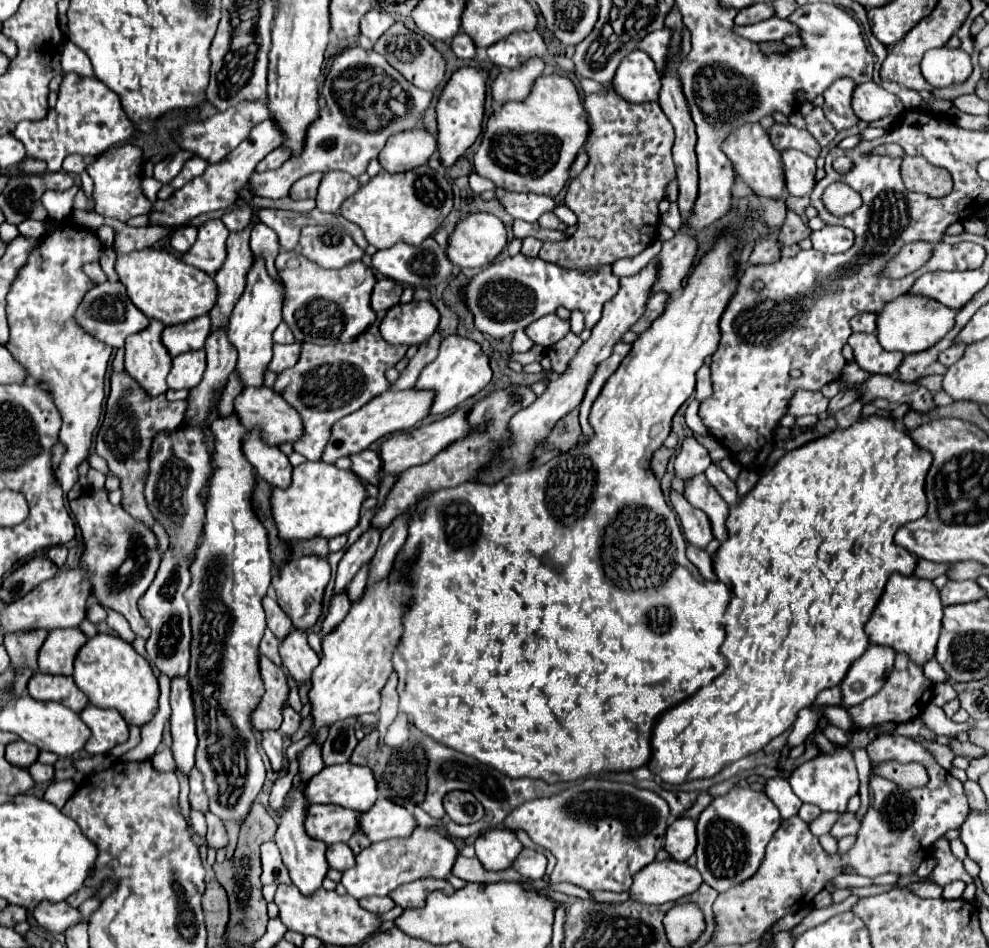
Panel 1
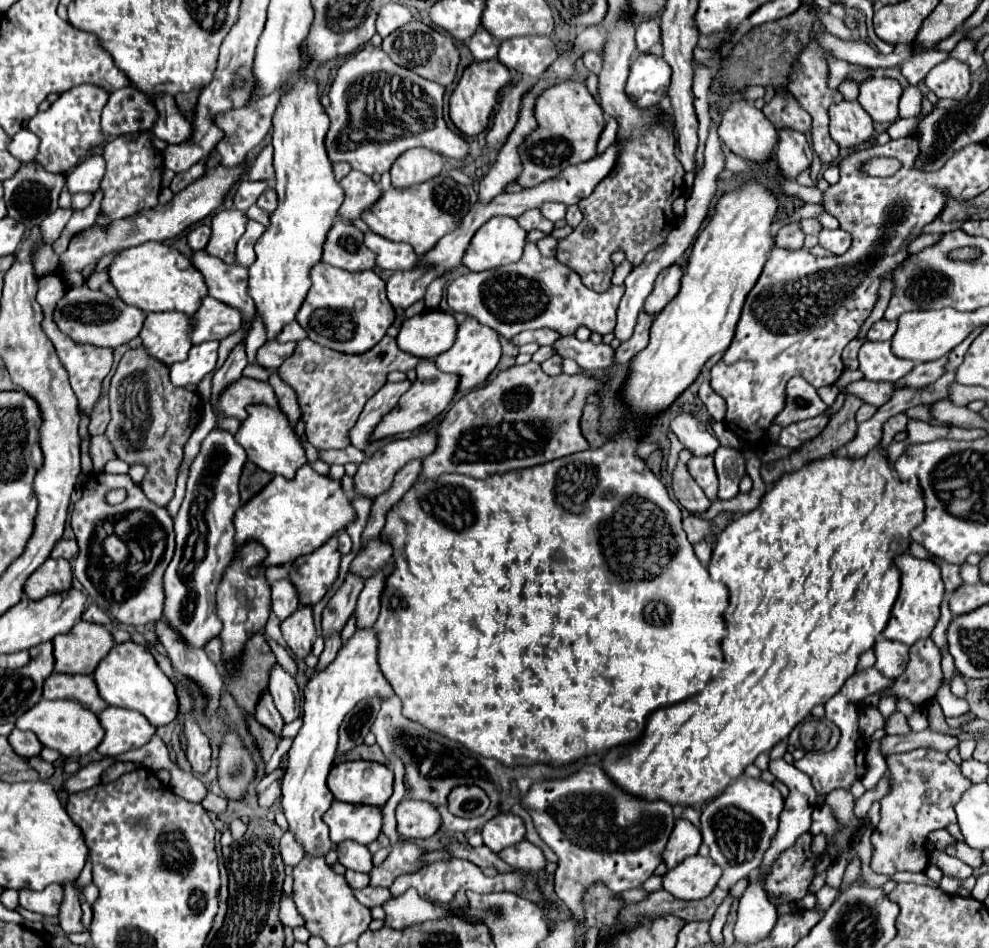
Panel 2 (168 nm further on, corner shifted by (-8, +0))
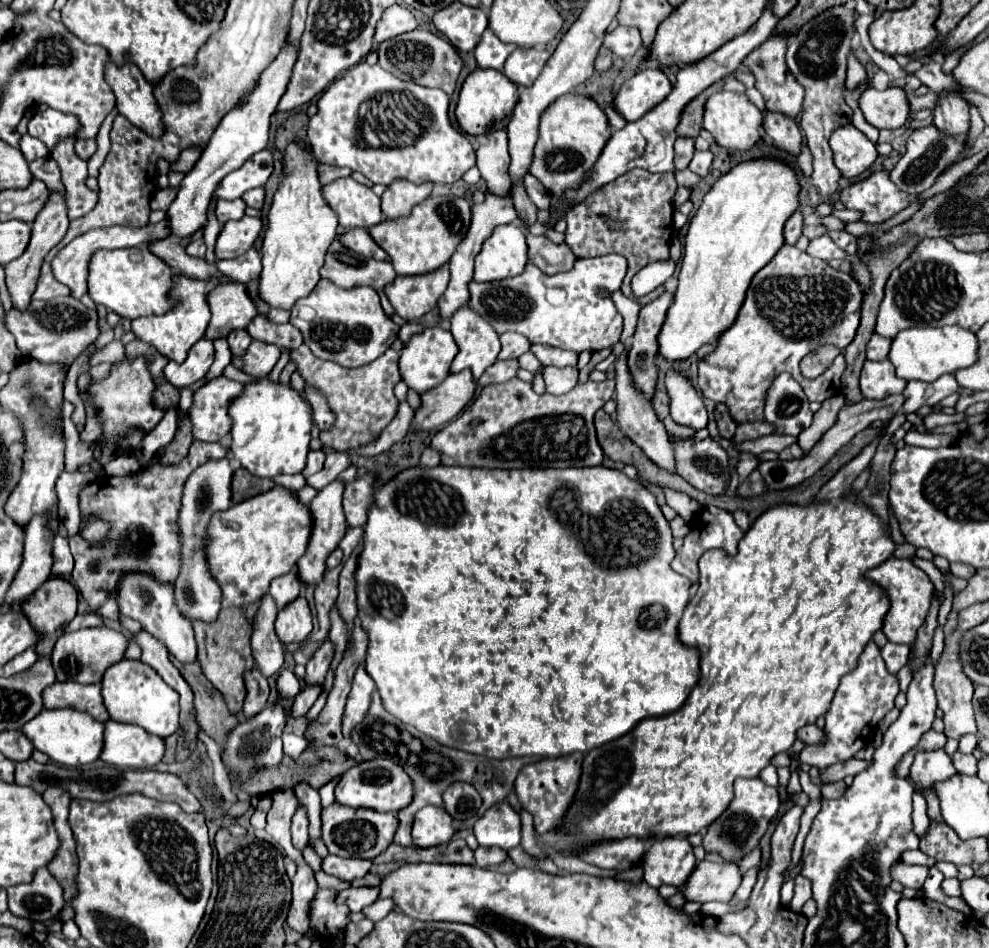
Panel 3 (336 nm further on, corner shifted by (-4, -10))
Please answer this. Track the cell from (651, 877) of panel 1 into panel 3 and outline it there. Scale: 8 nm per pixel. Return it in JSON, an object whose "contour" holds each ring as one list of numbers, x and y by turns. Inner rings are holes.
{"contour":[[702,860,696,864,696,870,688,876,684,886,680,886,680,892,690,902,730,902,736,888,740,886,740,872,738,866,724,864,724,862,712,862]]}

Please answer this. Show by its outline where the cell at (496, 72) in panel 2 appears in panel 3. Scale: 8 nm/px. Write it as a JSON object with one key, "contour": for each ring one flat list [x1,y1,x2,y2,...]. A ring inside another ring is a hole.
{"contour":[[476,68,472,74,468,74,468,78,462,84,458,104,456,104,456,110,454,110,456,122,458,122,462,132,472,134,472,136,480,136,490,128,492,122,508,116,512,112,516,100,518,100,516,84,512,84,512,80,508,80,502,72]]}

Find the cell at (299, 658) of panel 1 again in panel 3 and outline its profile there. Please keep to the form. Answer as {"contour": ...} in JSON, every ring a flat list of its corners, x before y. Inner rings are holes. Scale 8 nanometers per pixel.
{"contour":[[304,596,296,598,292,604,288,604,288,608,278,612,276,634,284,646,292,642,296,644,304,642,310,632,312,632,312,616]]}

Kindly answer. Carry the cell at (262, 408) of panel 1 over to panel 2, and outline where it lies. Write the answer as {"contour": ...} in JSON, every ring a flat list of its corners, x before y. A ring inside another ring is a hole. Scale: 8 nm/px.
{"contour":[[238,378,220,394,216,402,216,410,226,418,246,418,246,406,250,404,268,404,278,408,276,394,268,382,254,380,254,378]]}

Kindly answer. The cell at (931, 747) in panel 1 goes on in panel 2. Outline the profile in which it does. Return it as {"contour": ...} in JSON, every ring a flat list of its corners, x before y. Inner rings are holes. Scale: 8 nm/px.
{"contour":[[896,710,888,720,886,720,886,732,888,734,904,734,908,732,908,724,906,724,906,718,900,710]]}

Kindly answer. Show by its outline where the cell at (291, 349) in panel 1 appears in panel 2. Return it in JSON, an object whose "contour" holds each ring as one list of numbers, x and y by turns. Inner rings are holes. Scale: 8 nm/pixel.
{"contour":[[264,342,264,346,260,346,258,354,256,354,256,364,268,368,268,370,276,370,288,356,292,356,294,352,294,342]]}

